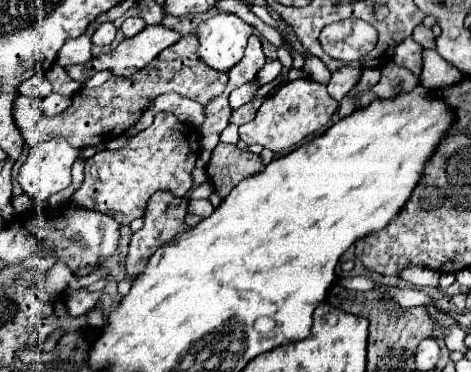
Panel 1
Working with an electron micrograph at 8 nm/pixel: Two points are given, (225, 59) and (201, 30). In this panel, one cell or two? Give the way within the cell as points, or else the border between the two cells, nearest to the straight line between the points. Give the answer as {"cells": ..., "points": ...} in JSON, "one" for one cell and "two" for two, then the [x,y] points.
{"cells":"one","points":[[224,51],[207,43]]}

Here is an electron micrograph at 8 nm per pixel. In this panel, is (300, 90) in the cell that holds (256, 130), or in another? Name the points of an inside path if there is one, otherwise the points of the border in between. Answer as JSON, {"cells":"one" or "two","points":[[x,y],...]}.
{"cells":"one","points":[[278,108]]}

